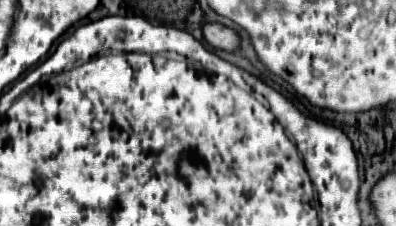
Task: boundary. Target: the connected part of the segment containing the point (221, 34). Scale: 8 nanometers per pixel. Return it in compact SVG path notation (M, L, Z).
M204 24L204 38L220 50L226 52L236 52L240 46L240 36L236 30L226 28L222 24Z

